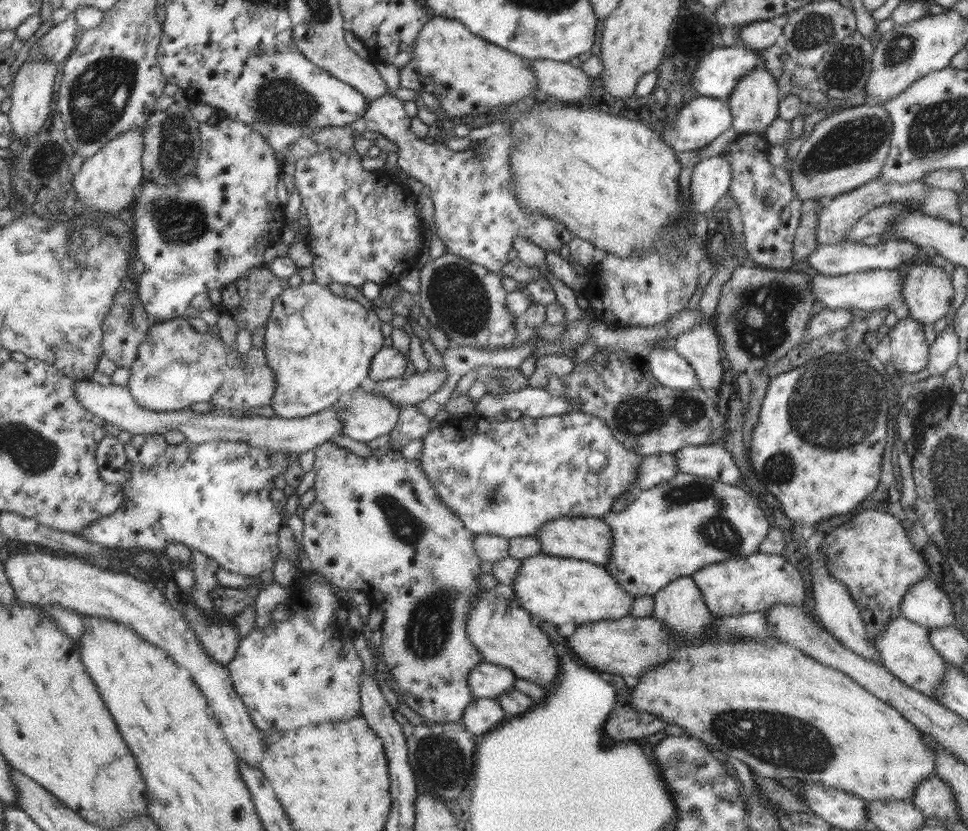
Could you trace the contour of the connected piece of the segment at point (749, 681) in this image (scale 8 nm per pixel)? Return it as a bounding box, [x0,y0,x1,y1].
[628,576,936,801]

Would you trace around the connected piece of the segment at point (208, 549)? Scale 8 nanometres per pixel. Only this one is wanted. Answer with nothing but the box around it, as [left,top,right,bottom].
[78,434,299,577]

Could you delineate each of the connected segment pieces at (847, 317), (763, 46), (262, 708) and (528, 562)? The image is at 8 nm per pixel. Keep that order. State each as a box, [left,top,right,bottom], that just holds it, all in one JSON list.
[[800,307,853,345],[740,21,783,50],[227,574,362,732],[512,553,636,626]]

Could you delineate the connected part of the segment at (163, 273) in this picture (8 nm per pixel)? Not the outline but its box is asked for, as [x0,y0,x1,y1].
[134,116,287,323]

